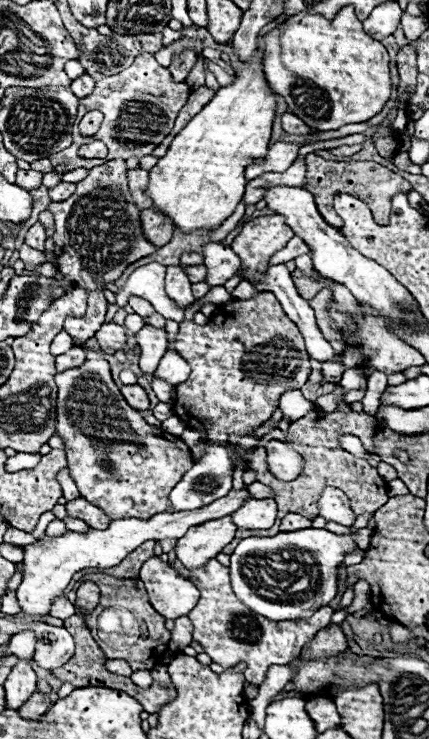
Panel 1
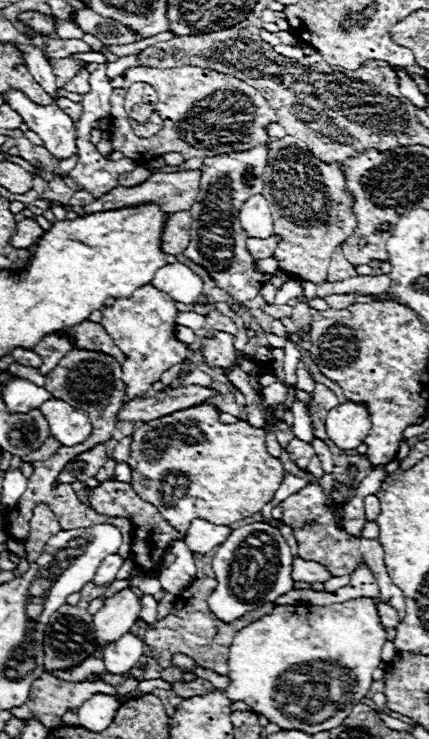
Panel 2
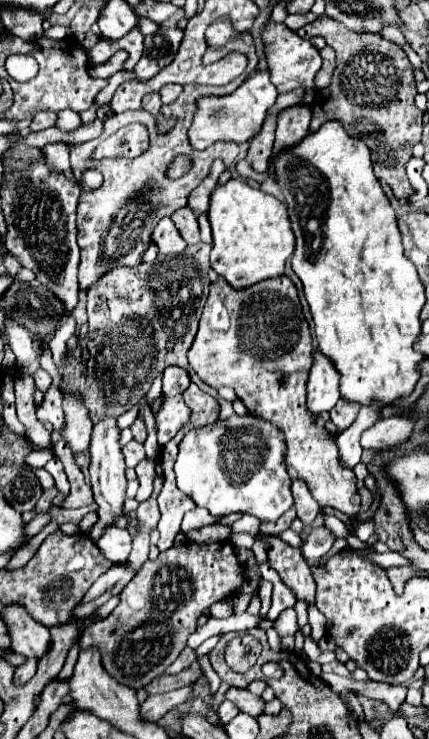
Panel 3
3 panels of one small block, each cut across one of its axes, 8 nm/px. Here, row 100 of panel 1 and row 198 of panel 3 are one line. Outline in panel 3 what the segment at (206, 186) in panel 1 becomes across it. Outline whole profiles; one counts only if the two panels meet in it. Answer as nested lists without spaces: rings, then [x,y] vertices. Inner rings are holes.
[[[230,178],[212,190],[208,220],[214,236],[210,264],[232,288],[242,290],[260,280],[284,274],[284,264],[294,252],[294,232],[284,202],[252,188],[244,180]]]

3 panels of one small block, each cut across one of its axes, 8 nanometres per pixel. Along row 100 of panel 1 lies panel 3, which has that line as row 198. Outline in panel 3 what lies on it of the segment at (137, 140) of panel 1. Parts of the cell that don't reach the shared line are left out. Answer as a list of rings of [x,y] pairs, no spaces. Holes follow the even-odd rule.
[[[250,32],[242,34],[242,40],[236,40],[236,44],[226,44],[226,48],[220,48],[220,54],[228,54],[228,52],[244,52],[244,56],[248,58],[248,68],[246,74],[240,76],[238,80],[220,86],[220,88],[212,88],[212,86],[202,86],[202,84],[188,84],[184,86],[182,94],[172,102],[172,104],[164,104],[162,112],[164,114],[176,114],[178,116],[178,124],[164,136],[156,134],[156,120],[144,112],[144,110],[130,110],[124,114],[114,114],[112,118],[106,120],[104,124],[104,132],[102,136],[110,136],[114,134],[114,130],[130,124],[130,122],[140,122],[148,128],[150,132],[150,148],[148,152],[144,152],[142,156],[128,160],[132,162],[132,168],[116,168],[116,172],[102,172],[104,181],[100,188],[92,190],[92,200],[90,198],[90,190],[82,192],[80,202],[78,202],[78,246],[80,246],[80,268],[78,268],[78,282],[80,282],[80,290],[88,290],[94,282],[98,282],[106,272],[118,268],[118,266],[138,266],[142,262],[144,252],[150,246],[150,234],[156,228],[158,220],[164,216],[170,216],[172,212],[176,212],[178,208],[186,206],[186,198],[190,194],[190,190],[194,190],[208,174],[210,174],[210,166],[216,158],[220,158],[226,168],[232,166],[236,162],[238,156],[238,146],[236,144],[226,144],[226,142],[218,142],[212,144],[210,148],[198,152],[194,148],[190,148],[188,142],[188,126],[190,120],[194,116],[194,100],[198,96],[226,96],[232,90],[236,90],[242,80],[246,76],[250,76],[258,64],[258,56],[256,56],[256,48],[254,44],[250,44]],[[178,154],[190,154],[194,160],[192,170],[178,180],[170,180],[166,178],[166,166],[172,162],[174,156]]]

